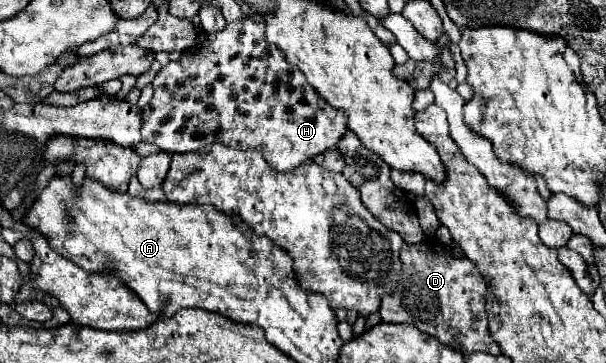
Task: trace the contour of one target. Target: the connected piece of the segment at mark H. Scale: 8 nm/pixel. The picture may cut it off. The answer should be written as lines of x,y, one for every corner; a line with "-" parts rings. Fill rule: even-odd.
251,19
227,23
219,33
201,33
189,51
183,51
181,59
165,65
153,81
153,97
141,111
141,135
145,143
151,143
167,153
189,153
203,149
211,143
223,143
231,149
259,151
279,171
293,171
301,163
313,161
321,151
333,149
337,139
347,131
345,113
329,107
313,87
309,87
305,75
297,67
289,65
277,47
265,43
265,25

